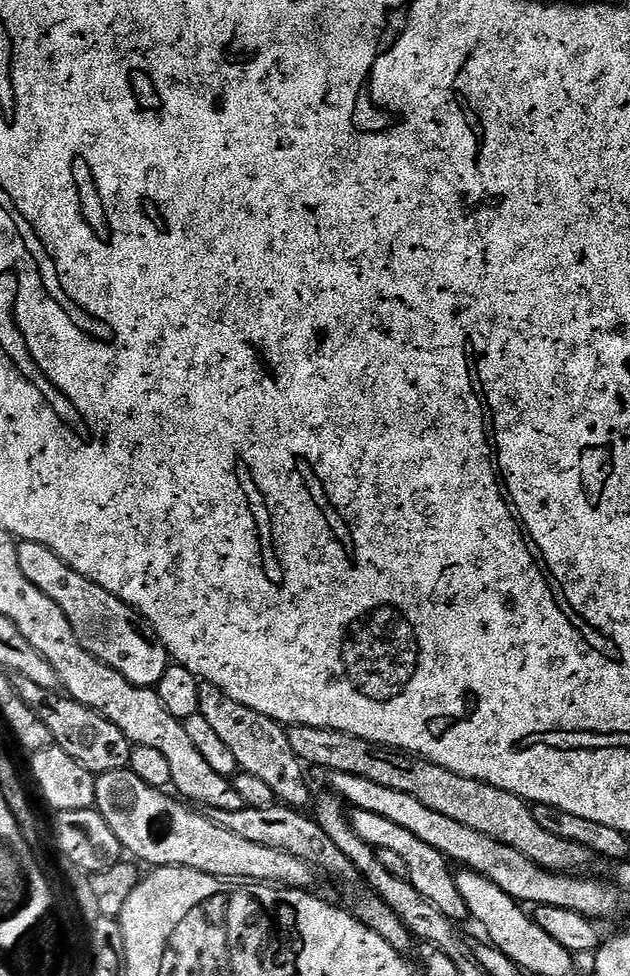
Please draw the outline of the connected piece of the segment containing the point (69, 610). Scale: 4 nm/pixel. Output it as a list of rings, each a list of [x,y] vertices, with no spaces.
[[[29,540],[19,541],[16,549],[22,574],[26,574],[26,578],[30,578],[30,582],[34,582],[34,586],[38,586],[42,594],[46,594],[46,598],[62,606],[62,614],[70,618],[70,626],[74,626],[78,642],[82,642],[91,656],[118,670],[118,674],[140,688],[153,687],[160,681],[162,674],[166,674],[170,657],[148,620],[114,594],[102,590],[102,586],[90,582],[90,578],[82,578],[82,574],[66,566],[66,562],[62,562],[62,558],[54,554],[54,550]]]

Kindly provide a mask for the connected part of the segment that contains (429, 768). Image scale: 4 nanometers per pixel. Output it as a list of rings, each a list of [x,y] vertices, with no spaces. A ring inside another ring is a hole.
[[[294,724],[287,729],[287,733],[294,754],[298,754],[301,764],[305,766],[313,764],[316,768],[326,768],[326,772],[330,774],[334,772],[354,774],[358,778],[370,778],[370,782],[378,782],[378,786],[390,786],[390,790],[402,790],[402,794],[410,794],[418,798],[422,806],[430,806],[430,810],[438,810],[438,814],[446,814],[446,818],[454,818],[454,822],[462,822],[462,826],[470,826],[470,830],[478,830],[478,834],[486,834],[506,846],[514,846],[514,850],[526,854],[526,858],[538,862],[538,866],[551,872],[580,874],[591,869],[588,867],[591,866],[592,860],[594,861],[594,854],[590,849],[586,846],[578,846],[578,842],[566,842],[566,838],[558,838],[558,834],[550,834],[550,830],[538,824],[536,813],[527,800],[506,790],[498,790],[498,786],[490,786],[481,780],[459,776],[434,762],[423,760],[420,756],[371,744],[362,738],[354,738],[338,730]]]

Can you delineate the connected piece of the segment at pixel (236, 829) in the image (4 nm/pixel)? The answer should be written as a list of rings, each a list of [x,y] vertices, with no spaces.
[[[277,802],[274,806],[261,808],[245,806],[233,812],[213,808],[210,815],[215,824],[230,830],[230,834],[238,834],[238,838],[246,838],[246,842],[258,842],[262,846],[294,854],[294,858],[306,862],[314,870],[320,871],[321,868],[330,879],[337,880],[340,884],[361,883],[362,877],[354,862],[350,862],[350,858],[346,858],[346,854],[342,854],[342,850],[338,850],[334,842],[330,842],[326,830],[322,830],[317,820],[301,809],[290,808],[286,804]]]

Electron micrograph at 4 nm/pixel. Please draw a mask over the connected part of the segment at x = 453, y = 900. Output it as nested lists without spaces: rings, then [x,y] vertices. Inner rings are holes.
[[[355,809],[350,819],[356,833],[371,848],[394,850],[394,854],[403,858],[408,871],[406,879],[414,886],[414,890],[418,890],[418,894],[422,894],[422,898],[426,898],[426,902],[434,902],[434,906],[438,906],[438,910],[442,910],[442,914],[446,914],[446,918],[453,922],[469,919],[466,902],[462,902],[462,894],[458,894],[456,872],[450,867],[450,861],[441,852],[434,850],[434,846],[426,846],[426,842],[410,834],[410,830],[390,822],[390,818],[382,818],[382,814],[370,814],[370,810]]]

